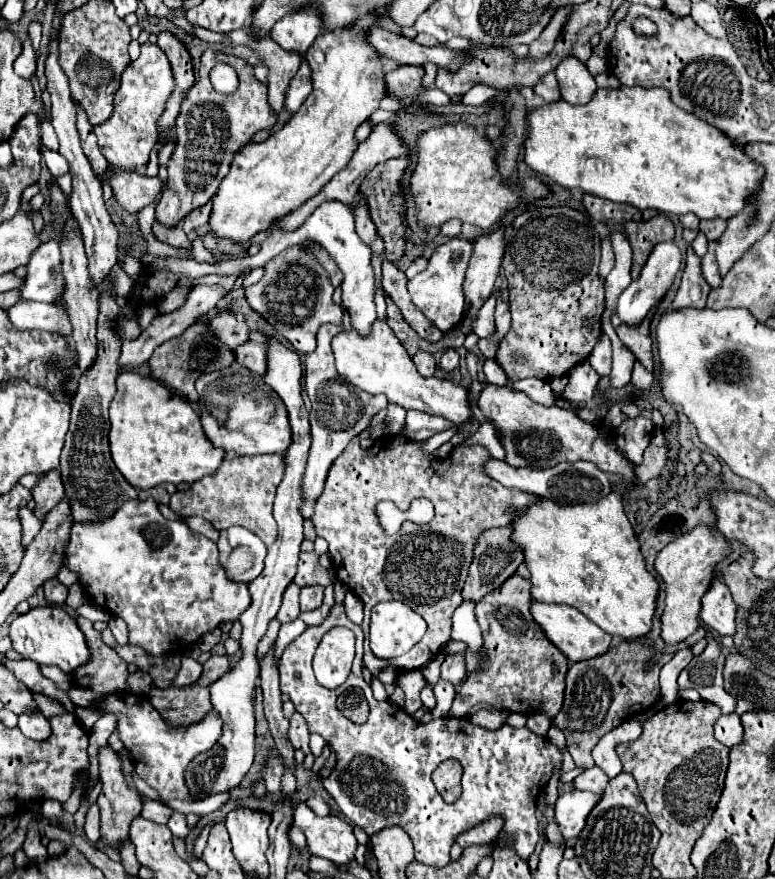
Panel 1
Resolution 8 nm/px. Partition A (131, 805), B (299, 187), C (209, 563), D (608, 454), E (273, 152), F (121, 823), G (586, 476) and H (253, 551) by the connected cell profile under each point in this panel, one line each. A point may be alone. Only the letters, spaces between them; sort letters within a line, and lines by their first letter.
A F
B E
C
D
G
H

